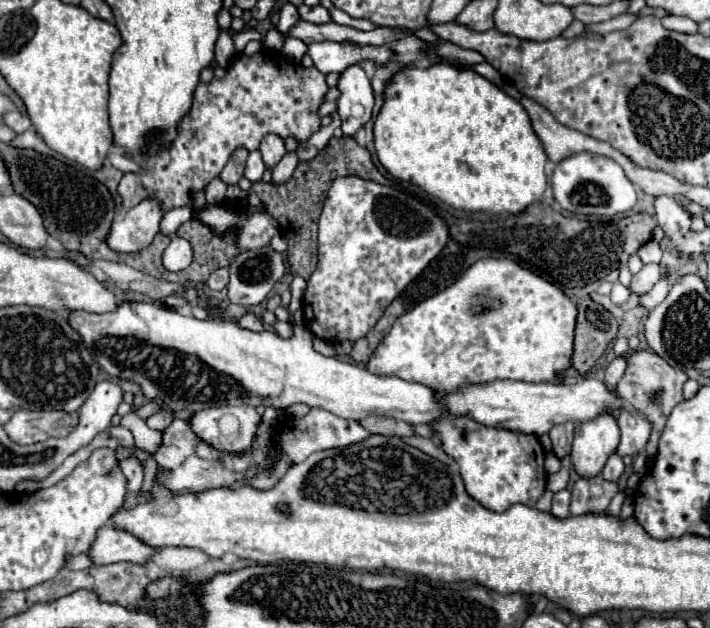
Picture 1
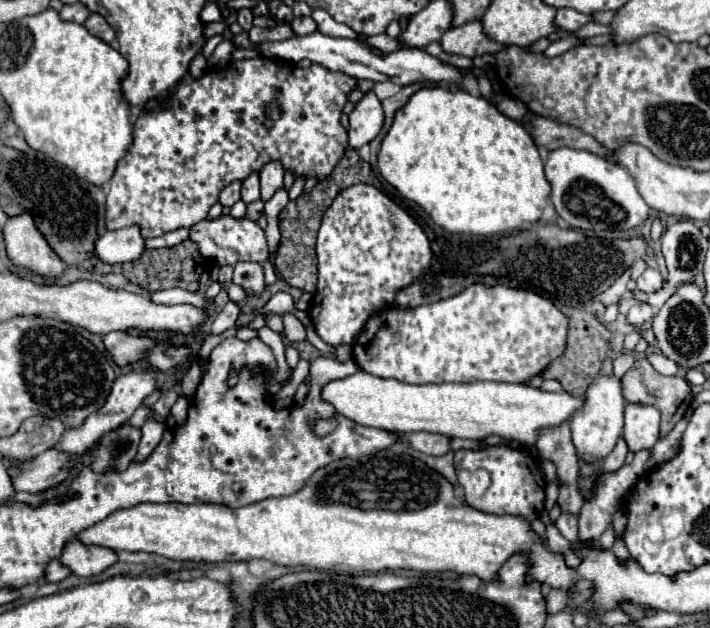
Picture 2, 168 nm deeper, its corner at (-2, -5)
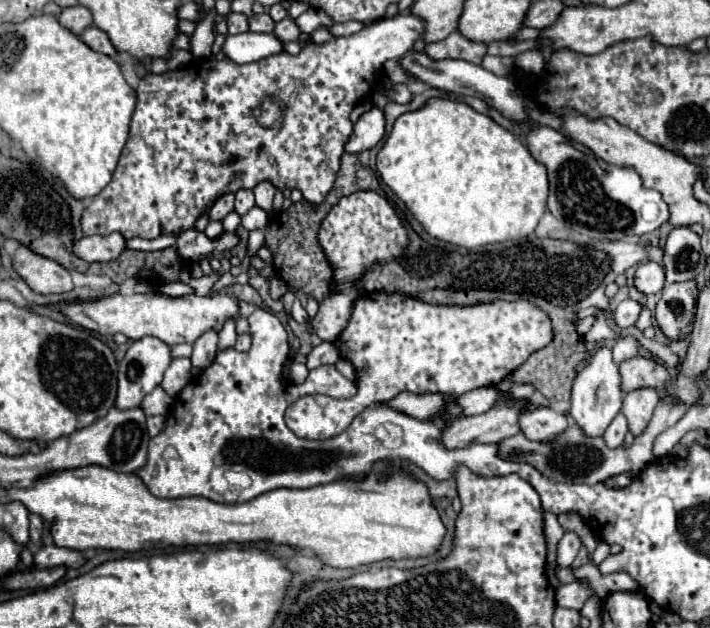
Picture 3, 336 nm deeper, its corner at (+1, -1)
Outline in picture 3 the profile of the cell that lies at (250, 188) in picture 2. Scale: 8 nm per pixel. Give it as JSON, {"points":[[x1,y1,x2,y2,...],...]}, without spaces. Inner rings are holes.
{"points":[[240,188,240,190,236,192,236,206,234,206,234,210,242,216,242,214,248,212,252,206,254,206,254,192,252,192,252,190,246,190,246,188]]}

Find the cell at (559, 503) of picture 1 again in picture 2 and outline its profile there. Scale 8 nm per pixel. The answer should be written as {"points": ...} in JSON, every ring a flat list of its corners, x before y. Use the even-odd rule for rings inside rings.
{"points":[[561,514,555,526,557,526,559,532,563,534,563,538,567,538,571,544,579,542,579,538,577,538,577,518,575,518,575,516,571,516,571,514]]}

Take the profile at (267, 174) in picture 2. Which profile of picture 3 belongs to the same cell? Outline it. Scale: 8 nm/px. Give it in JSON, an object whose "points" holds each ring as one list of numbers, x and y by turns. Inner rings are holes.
{"points":[[268,180,260,182,256,188,254,188,254,194,256,194,256,206,260,206,262,210,270,212,272,210,272,198,274,198,274,192,276,192,276,186]]}

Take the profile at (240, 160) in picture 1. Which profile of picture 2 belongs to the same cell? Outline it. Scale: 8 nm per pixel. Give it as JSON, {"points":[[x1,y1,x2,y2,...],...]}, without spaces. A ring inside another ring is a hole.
{"points":[[233,182,233,184,225,186,225,188,221,190,221,194,219,194,221,206,229,206,229,208,231,208,231,206,241,198,239,190,241,190,241,182]]}

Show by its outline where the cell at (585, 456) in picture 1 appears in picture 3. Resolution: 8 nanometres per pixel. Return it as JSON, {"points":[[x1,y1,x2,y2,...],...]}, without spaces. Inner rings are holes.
{"points":[[602,346,590,360,588,364,578,372,574,386,572,386,572,408,570,416,574,422,580,426,580,430,590,436,602,436,610,422,616,418,616,414,622,408,622,390,620,390,620,374,618,374,618,364,612,360,612,352]]}

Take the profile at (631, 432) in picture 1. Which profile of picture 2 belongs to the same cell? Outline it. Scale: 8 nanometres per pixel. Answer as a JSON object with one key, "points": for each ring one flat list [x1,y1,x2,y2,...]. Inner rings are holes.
{"points":[[627,404,625,406,625,442,631,452,653,448,659,440,659,420,661,414,655,406]]}

